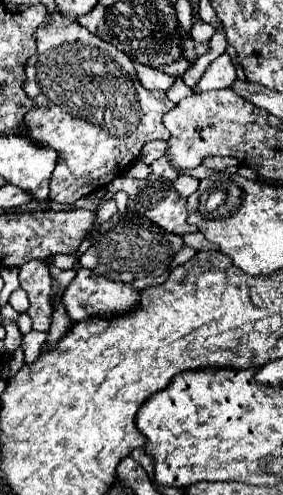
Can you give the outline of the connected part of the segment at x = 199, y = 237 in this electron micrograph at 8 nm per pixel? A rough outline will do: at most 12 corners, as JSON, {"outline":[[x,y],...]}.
{"outline":[[202,232],[184,234],[184,242],[194,250],[218,250]]}

